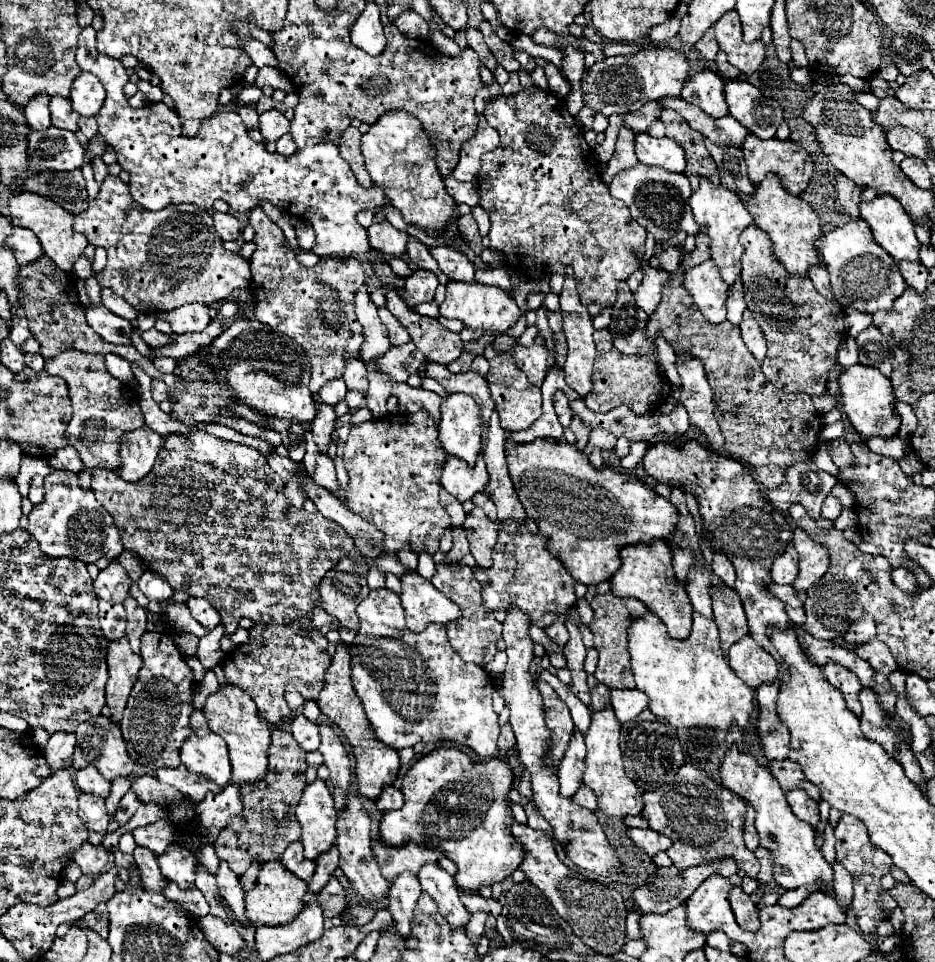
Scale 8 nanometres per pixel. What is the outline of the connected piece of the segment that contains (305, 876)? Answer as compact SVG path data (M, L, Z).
M301 842L289 844L289 848L287 848L287 850L283 852L283 856L281 856L281 862L283 862L283 866L285 866L289 872L293 872L297 878L301 878L301 880L305 880L305 882L309 882L311 876L313 876L313 872L315 872L315 862L313 862L313 860L307 860L307 858L303 856Z

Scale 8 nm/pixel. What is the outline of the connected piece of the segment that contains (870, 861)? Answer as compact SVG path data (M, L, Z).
M851 814L841 816L841 820L835 826L835 838L837 838L837 846L835 846L837 848L837 862L841 862L853 876L855 896L853 896L851 908L857 914L857 924L859 924L861 932L875 934L879 922L889 920L891 912L897 908L897 902L889 896L889 892L885 888L881 888L881 876L887 874L889 868L893 866L891 856L871 844L865 824Z

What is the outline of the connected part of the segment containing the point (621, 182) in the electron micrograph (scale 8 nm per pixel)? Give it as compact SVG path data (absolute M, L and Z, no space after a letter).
M637 164L637 168L631 168L629 172L621 172L621 176L617 176L617 180L613 180L613 184L609 186L609 192L623 200L627 204L627 208L631 210L631 216L647 230L655 236L655 256L659 258L665 248L663 248L663 240L671 240L675 238L679 232L685 234L699 234L699 228L693 220L693 214L689 212L689 196L691 196L691 188L689 188L689 180L685 174L677 174L677 172L669 172L663 168L649 168L643 164Z

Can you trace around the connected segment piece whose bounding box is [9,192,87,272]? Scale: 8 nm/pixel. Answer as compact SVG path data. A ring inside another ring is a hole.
M21 192L17 196L11 196L9 198L9 216L11 216L13 226L33 230L35 236L39 238L41 246L43 246L43 252L65 272L69 272L73 268L75 260L83 254L83 250L87 246L87 238L71 228L73 226L73 214L49 198L43 198L43 196L31 194L31 192Z

